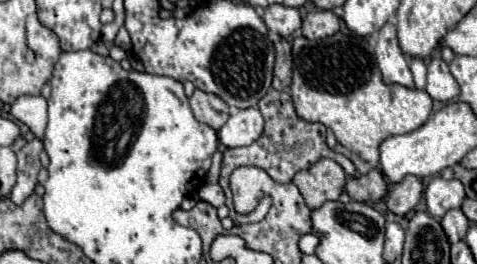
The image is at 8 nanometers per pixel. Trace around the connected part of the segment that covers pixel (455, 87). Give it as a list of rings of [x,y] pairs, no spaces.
[[[433,58],[427,66],[427,94],[433,100],[451,102],[459,96],[459,84],[449,72],[449,64],[443,58]]]

